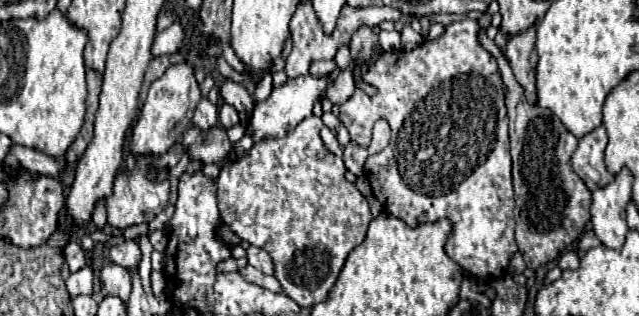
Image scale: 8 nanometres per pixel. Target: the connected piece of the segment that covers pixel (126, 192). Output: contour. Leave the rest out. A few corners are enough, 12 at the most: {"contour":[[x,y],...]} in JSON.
{"contour":[[183,155],[139,159],[117,175],[107,223],[119,229],[153,219],[169,201],[169,181],[151,181],[149,167],[171,169]]}

